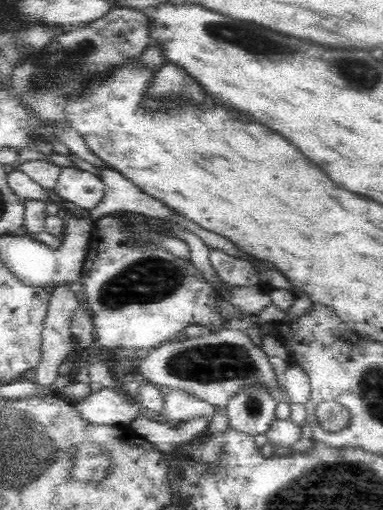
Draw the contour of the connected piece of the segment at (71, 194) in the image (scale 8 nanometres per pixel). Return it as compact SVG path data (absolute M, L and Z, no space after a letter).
M62 168L54 189L60 198L86 210L101 203L106 193L100 177L76 168Z

